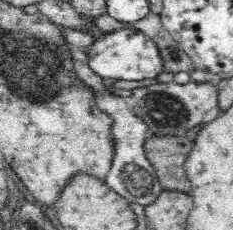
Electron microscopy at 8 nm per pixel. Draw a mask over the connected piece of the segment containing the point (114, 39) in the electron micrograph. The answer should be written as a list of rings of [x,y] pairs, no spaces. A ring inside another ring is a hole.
[[[129,29],[101,34],[93,42],[89,61],[93,71],[99,75],[127,81],[156,78],[165,70],[157,44],[143,32]]]

